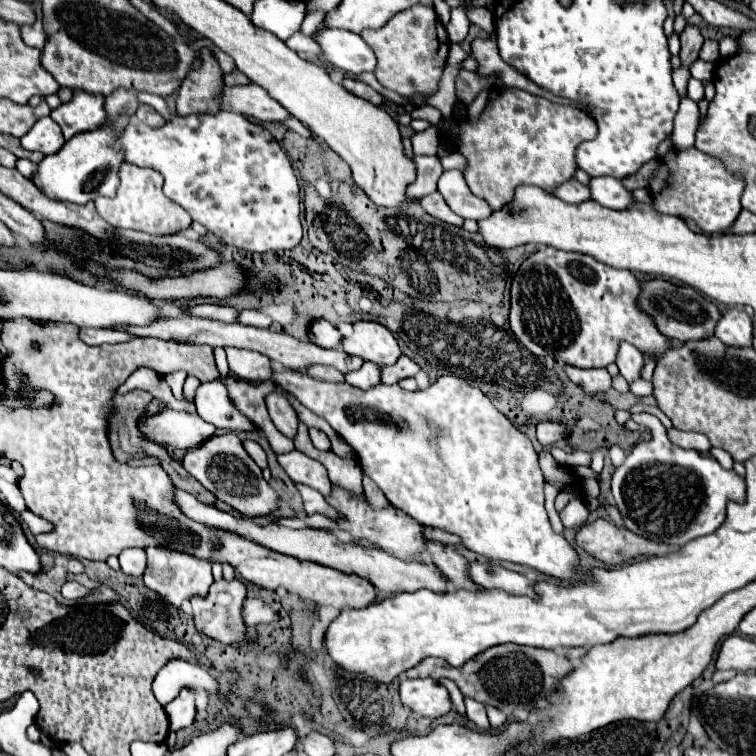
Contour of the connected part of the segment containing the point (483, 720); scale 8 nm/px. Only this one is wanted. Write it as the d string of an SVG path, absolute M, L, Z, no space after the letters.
M464 698L464 704L466 704L466 716L468 716L468 720L472 720L480 730L488 730L490 724L488 724L488 716L486 716L484 704L476 702L474 698Z

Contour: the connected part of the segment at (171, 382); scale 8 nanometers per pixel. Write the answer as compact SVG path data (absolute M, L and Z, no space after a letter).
M172 372L172 374L166 376L166 382L168 382L168 386L172 388L172 392L178 400L182 400L182 384L184 384L186 376L188 376L186 372Z

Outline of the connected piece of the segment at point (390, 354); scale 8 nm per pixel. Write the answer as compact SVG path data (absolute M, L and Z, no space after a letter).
M356 322L354 332L342 338L342 350L350 356L374 362L378 366L390 366L400 358L400 346L396 338L378 322Z

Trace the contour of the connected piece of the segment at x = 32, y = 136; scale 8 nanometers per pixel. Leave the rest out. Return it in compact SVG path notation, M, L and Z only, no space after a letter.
M46 116L46 118L40 118L32 126L32 130L20 138L20 142L26 150L38 150L48 156L48 154L56 154L66 140L60 132L60 126Z

